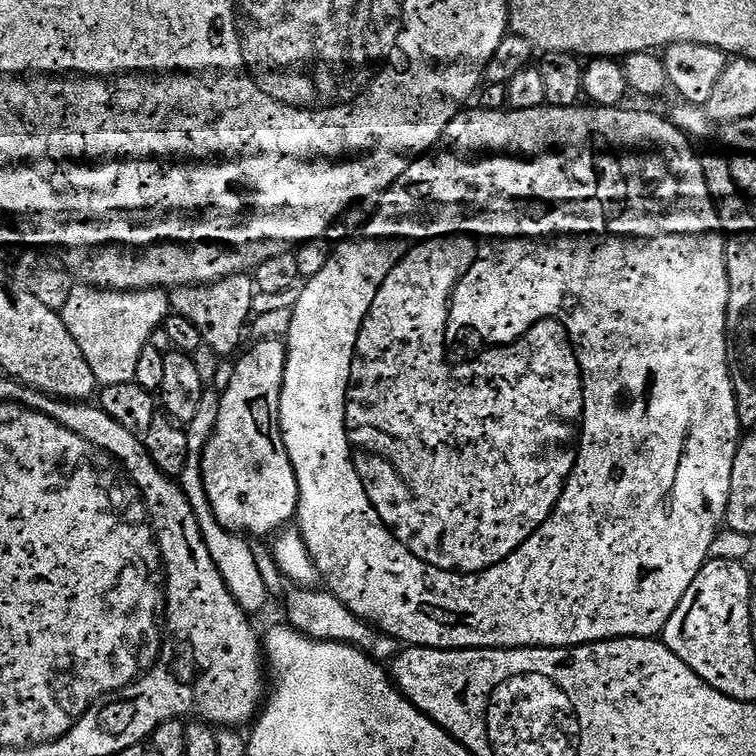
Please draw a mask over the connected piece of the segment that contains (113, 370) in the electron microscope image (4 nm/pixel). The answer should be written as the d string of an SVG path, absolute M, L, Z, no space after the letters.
M76 286L68 293L62 309L64 326L100 386L133 383L139 358L153 343L152 335L163 329L169 315L168 292L159 288L113 292Z

